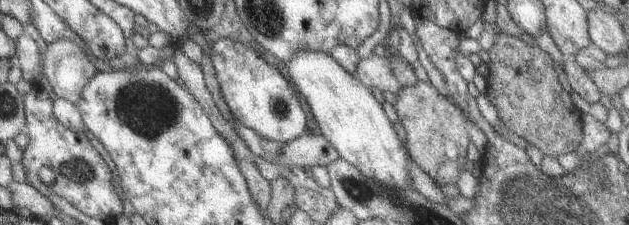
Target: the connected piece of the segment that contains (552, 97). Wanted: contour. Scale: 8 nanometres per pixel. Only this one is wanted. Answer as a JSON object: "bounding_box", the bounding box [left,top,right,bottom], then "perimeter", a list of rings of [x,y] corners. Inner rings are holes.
{"bounding_box":[487,25,582,158],"perimeter":[[[496,25],[492,30],[498,33],[498,39],[493,48],[487,51],[491,57],[489,61],[489,77],[487,78],[487,99],[495,109],[504,127],[523,138],[527,143],[535,145],[544,156],[559,158],[561,155],[575,152],[582,139],[582,111],[579,110],[571,95],[563,89],[557,69],[553,66],[551,55],[537,45],[529,45],[520,36],[507,35],[499,31]]]}

